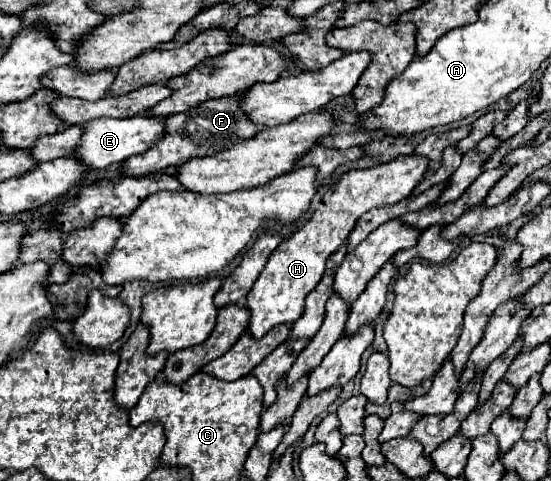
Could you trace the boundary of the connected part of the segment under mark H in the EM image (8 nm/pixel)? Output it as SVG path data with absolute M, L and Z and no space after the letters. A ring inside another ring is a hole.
M408 156L396 158L392 162L366 168L366 170L350 170L340 182L324 194L320 206L312 214L312 218L286 238L272 254L252 290L246 296L246 308L250 312L248 334L260 340L268 330L278 324L294 324L304 312L304 298L316 288L324 274L326 260L332 252L336 252L348 238L356 220L372 208L392 206L400 200L408 198L414 186L422 180L428 166L428 158L424 156Z

